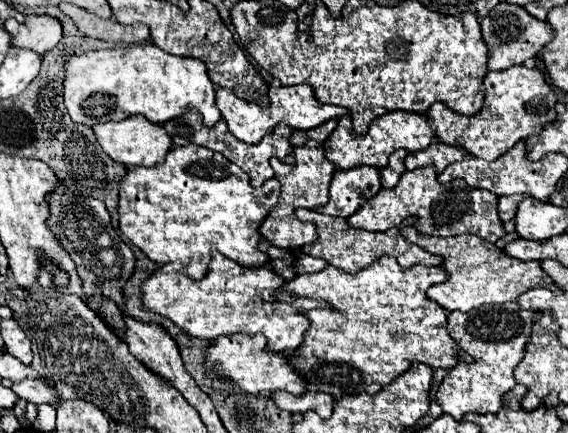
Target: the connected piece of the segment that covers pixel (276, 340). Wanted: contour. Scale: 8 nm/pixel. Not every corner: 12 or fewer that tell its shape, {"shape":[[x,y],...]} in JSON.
{"shape":[[211,254],[203,280],[173,264],[141,284],[145,310],[215,340],[263,334],[293,352],[317,302],[265,302],[283,280]]}

